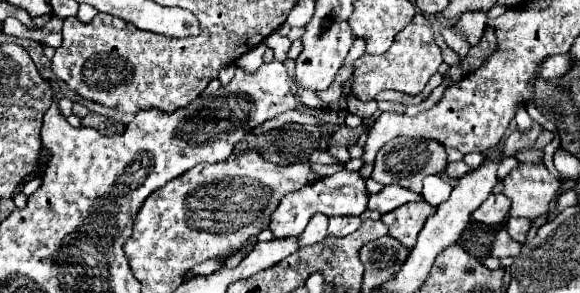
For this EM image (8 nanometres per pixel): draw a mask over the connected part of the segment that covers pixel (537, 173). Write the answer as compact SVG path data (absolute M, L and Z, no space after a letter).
M526 162L504 178L504 196L512 202L510 216L536 220L548 214L550 202L558 196L560 180L542 162Z

